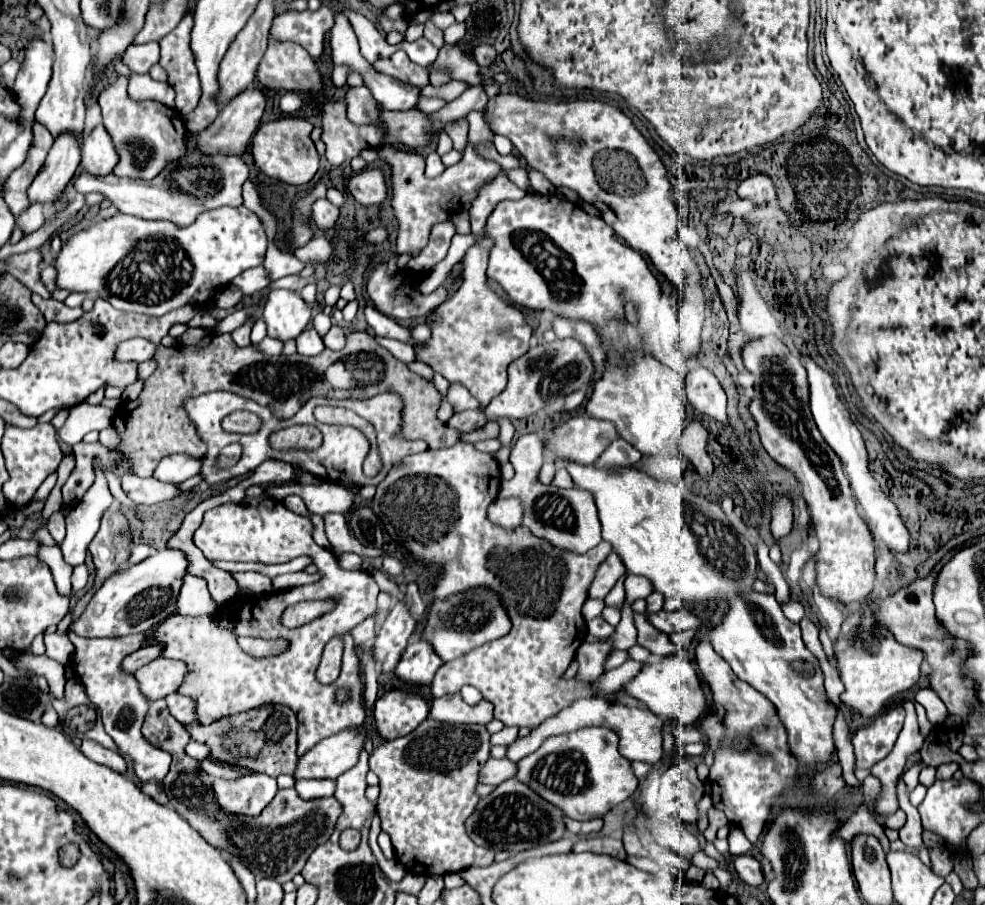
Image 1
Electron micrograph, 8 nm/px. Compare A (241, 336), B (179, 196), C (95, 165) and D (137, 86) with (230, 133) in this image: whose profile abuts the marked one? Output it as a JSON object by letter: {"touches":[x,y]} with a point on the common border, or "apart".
{"A":"apart","B":{"touches":[217,153]},"C":"apart","D":"apart"}

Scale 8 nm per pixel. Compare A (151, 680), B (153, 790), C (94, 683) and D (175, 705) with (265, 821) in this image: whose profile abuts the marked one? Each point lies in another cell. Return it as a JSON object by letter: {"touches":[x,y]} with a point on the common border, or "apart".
{"A":{"touches":[158,699]},"B":{"touches":[165,792]},"C":{"touches":[155,745]},"D":{"touches":[172,714]}}

